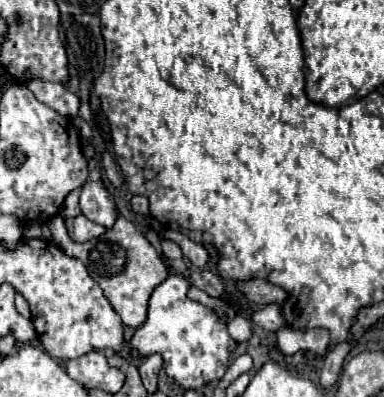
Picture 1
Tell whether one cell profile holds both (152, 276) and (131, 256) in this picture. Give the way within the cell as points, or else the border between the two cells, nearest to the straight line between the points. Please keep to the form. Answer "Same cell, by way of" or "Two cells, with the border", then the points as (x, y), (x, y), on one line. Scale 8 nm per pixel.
Same cell, by way of (141, 272)

